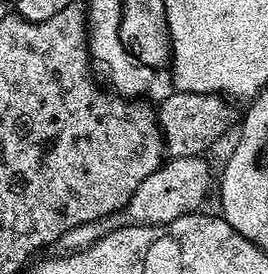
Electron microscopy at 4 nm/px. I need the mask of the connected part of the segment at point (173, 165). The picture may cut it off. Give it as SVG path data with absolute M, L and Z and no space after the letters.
M173 156L165 159L138 190L134 190L134 198L122 212L115 212L109 216L98 218L94 222L86 222L82 226L74 226L74 230L66 230L62 234L59 247L65 253L77 252L79 248L88 248L98 238L110 234L114 230L126 227L127 224L169 224L183 216L190 216L201 211L204 199L208 196L208 187L213 187L214 172L208 169L207 159L204 156L191 156L190 158L178 158Z

